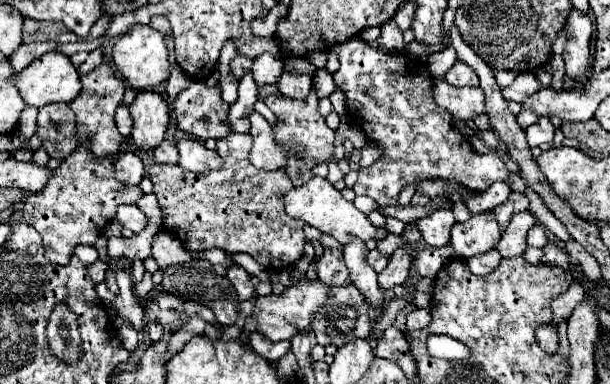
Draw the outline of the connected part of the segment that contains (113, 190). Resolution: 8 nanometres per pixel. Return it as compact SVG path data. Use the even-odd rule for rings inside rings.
M79 145L57 169L57 179L43 193L29 195L23 201L23 219L41 233L45 257L55 265L67 265L77 245L93 245L115 219L119 205L135 205L143 197L139 187L117 183L113 167L93 167L93 159L87 155L87 147Z

